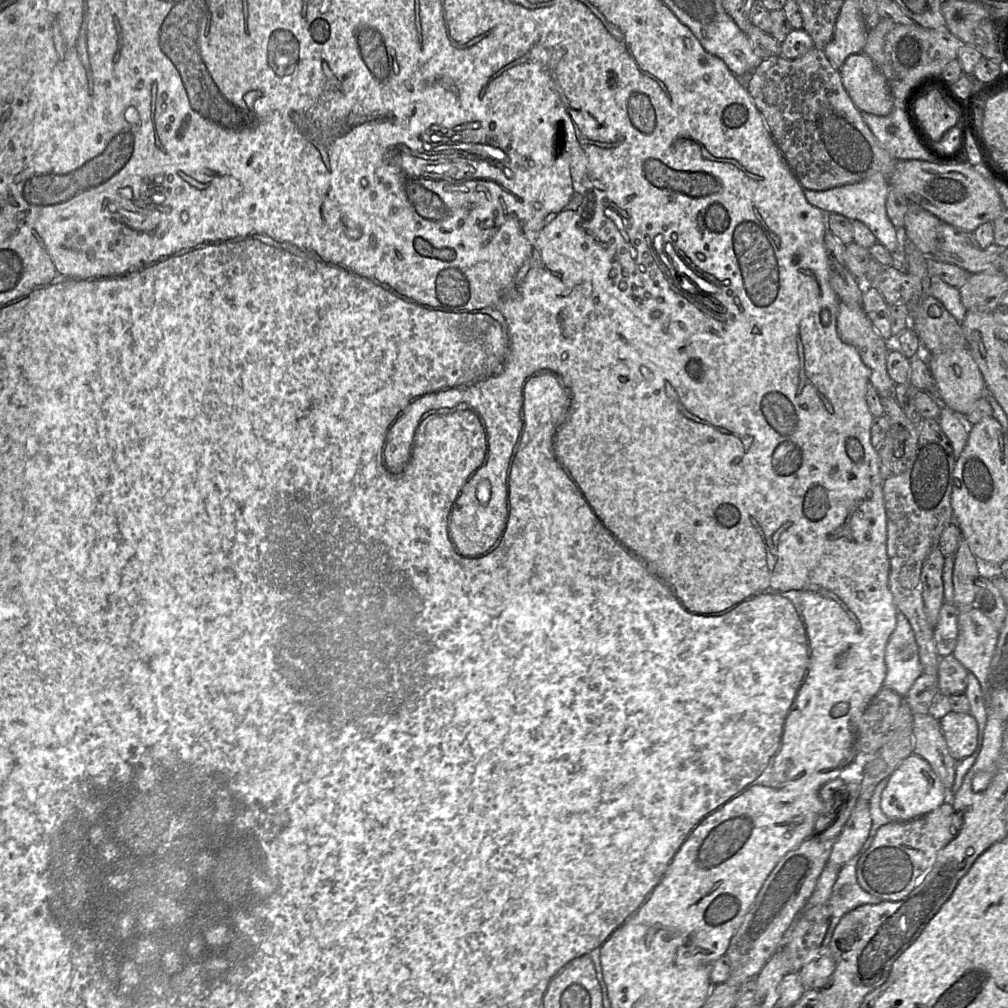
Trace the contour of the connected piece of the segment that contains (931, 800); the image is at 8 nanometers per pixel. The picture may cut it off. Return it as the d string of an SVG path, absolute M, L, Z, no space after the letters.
M912 754L904 759L889 776L880 806L883 813L893 821L909 821L938 809L949 798L950 793L928 762Z

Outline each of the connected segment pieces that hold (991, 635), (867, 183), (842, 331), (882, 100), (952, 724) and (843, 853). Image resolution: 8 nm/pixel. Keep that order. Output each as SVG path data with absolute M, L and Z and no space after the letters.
M975 606L967 611L958 611L958 639L953 655L978 679L985 693L985 700L998 637L999 631Z
M877 172L860 182L843 185L828 190L804 189L807 201L823 212L841 214L851 220L864 223L875 235L877 242L882 244L891 253L903 250L903 238L900 232L890 221L886 211L886 200L889 193L887 175Z
M840 301L837 332L841 340L854 346L870 370L869 382L881 397L894 393L895 382L887 372L886 358L891 344L875 330L862 307L850 307Z
M863 51L850 55L839 72L859 111L887 116L896 106L885 76Z
M943 709L940 726L950 754L957 762L974 753L978 744L978 724L970 713Z
M859 797L850 818L835 839L827 862L842 867L857 855L868 839L871 826L869 802Z

